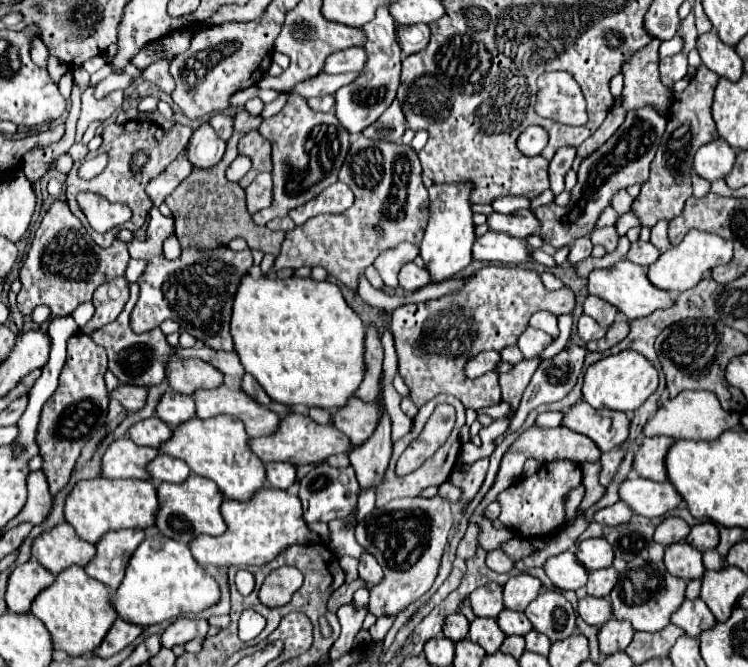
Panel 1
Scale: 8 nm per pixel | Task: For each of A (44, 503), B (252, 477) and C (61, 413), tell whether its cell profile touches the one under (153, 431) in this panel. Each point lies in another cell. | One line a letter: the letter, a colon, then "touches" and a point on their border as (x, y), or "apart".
A: apart
B: touches (167, 439)
C: apart

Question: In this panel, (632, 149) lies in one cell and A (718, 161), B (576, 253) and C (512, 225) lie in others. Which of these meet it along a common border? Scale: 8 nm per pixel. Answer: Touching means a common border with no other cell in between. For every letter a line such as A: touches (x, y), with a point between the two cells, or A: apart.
A: apart
B: touches (577, 239)
C: touches (537, 220)

